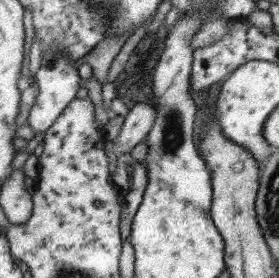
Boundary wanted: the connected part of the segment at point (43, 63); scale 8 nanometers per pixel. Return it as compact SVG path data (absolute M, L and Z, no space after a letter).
M47 48L42 49L42 58L40 60L40 68L34 74L36 83L38 84L38 95L33 109L31 109L31 117L29 122L31 126L37 130L37 133L46 131L56 123L61 113L72 104L77 97L79 89L81 89L80 69L75 67L75 58L67 54L65 49Z

